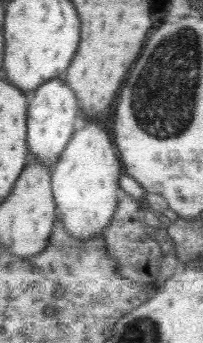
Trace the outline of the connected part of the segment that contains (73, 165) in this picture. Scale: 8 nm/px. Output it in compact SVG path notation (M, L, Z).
M86 121L82 129L73 133L69 143L61 151L59 161L55 163L51 173L51 189L53 189L53 199L57 205L56 220L63 223L62 227L65 231L69 231L69 235L81 241L87 241L108 229L117 207L119 177L122 173L124 173L124 168L118 149L111 142L105 124L99 121Z

